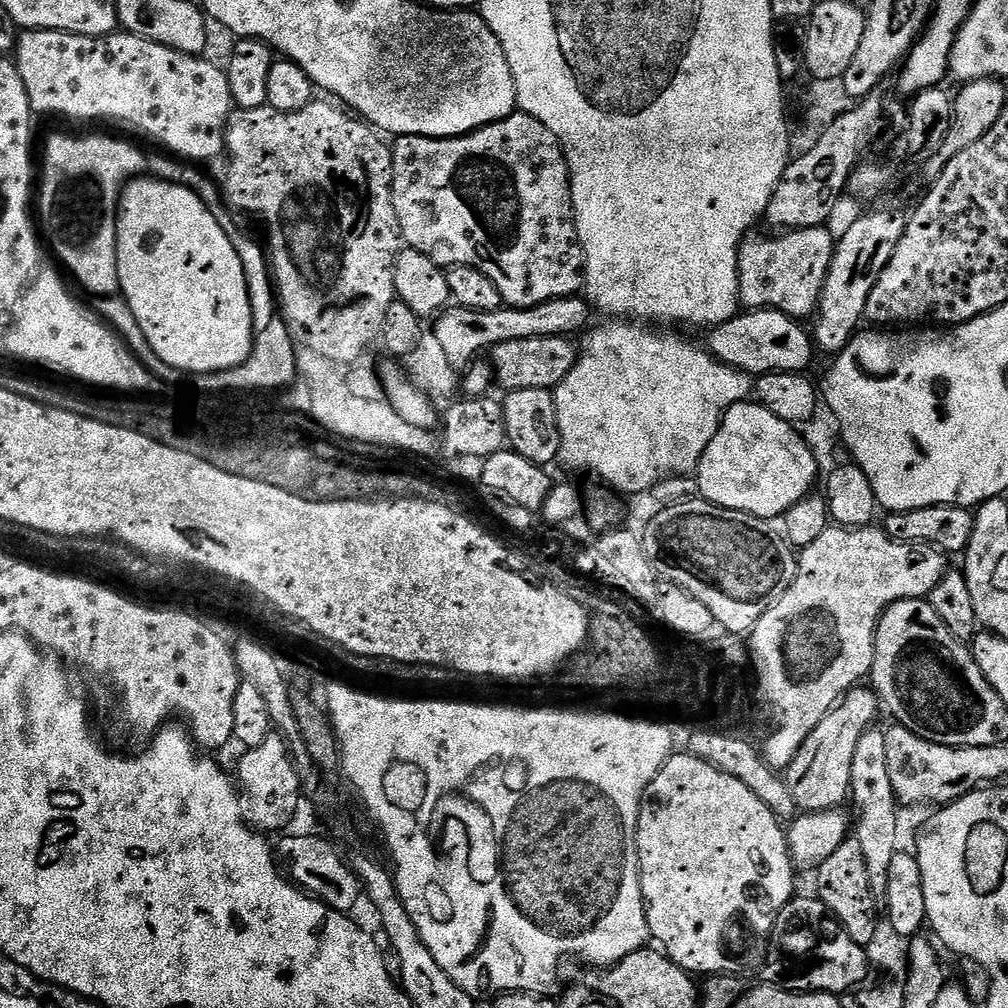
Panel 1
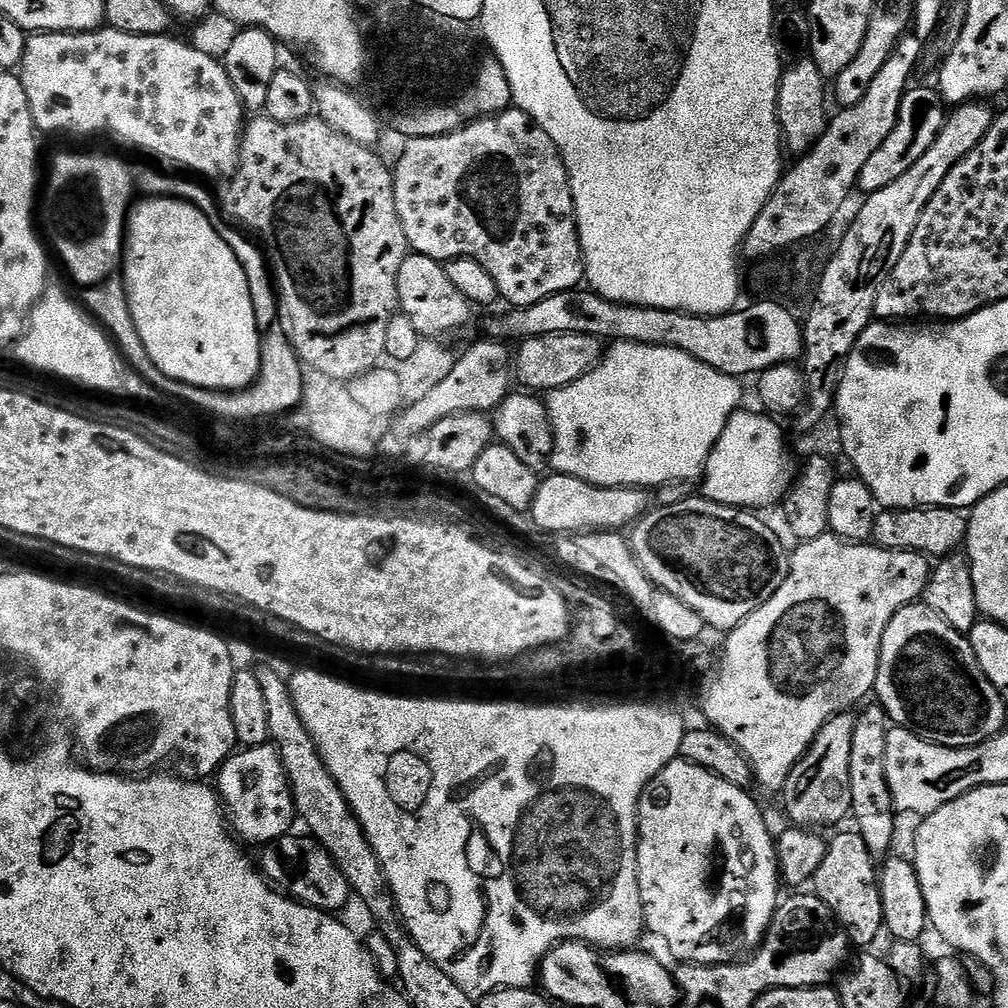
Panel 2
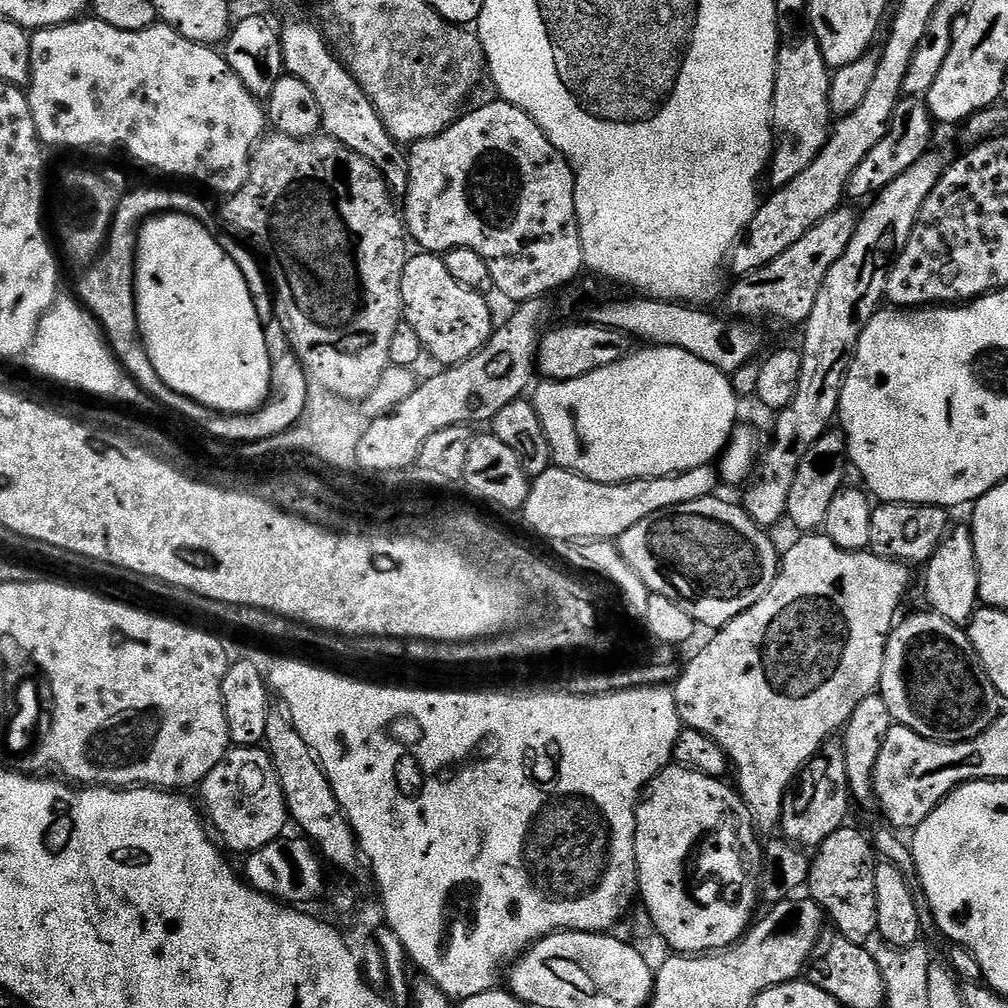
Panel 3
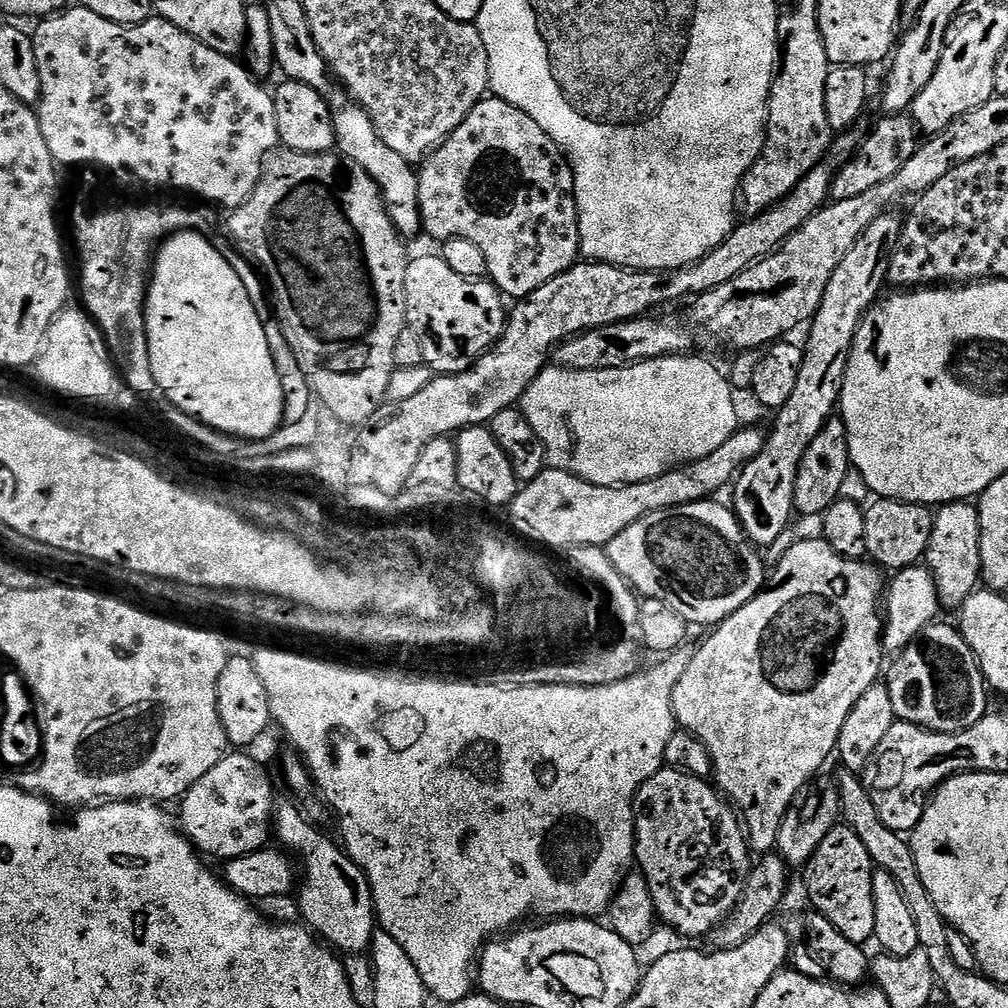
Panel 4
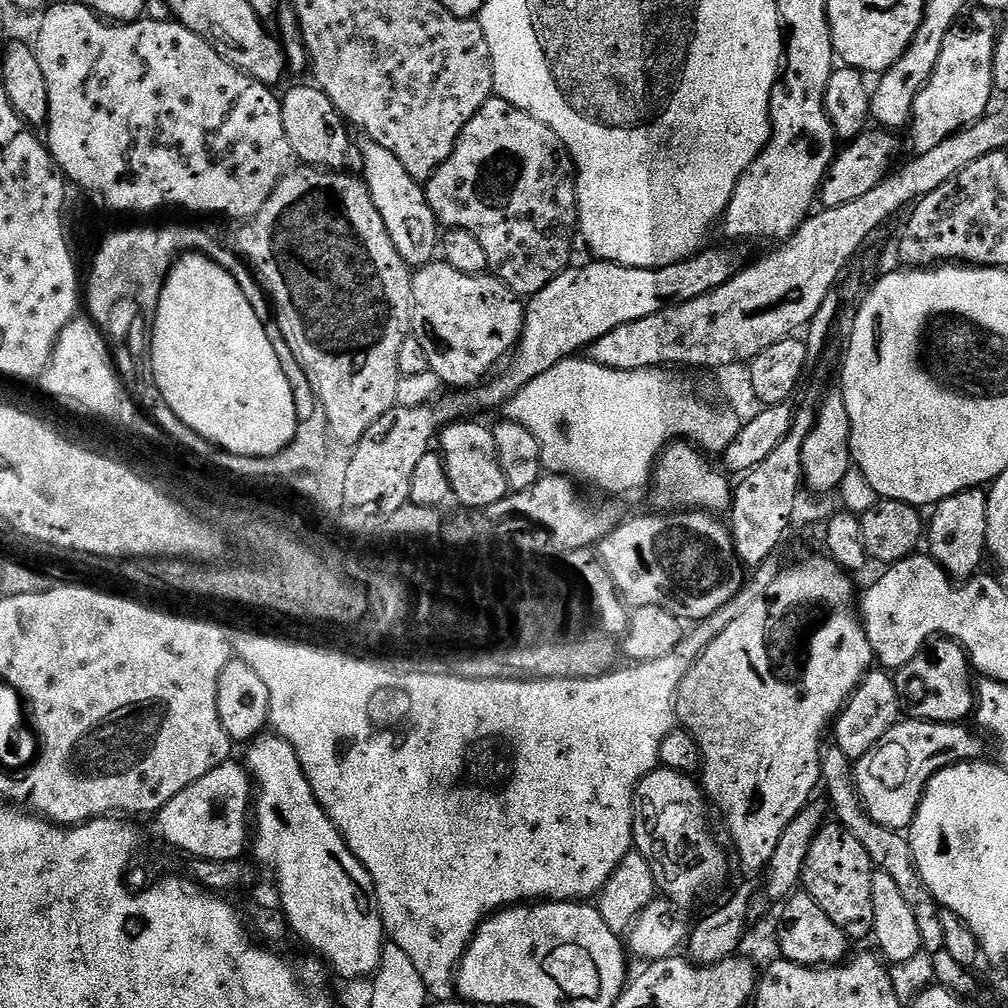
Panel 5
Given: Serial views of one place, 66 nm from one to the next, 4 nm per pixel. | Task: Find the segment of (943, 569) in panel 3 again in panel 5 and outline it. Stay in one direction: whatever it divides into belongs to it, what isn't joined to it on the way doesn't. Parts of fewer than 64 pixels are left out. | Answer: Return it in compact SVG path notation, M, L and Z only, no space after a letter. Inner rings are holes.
M971 488L941 500L931 509L932 520L926 524L926 548L933 560L944 567L953 581L972 579L981 571L980 563L986 560L986 510L988 493L984 488Z

